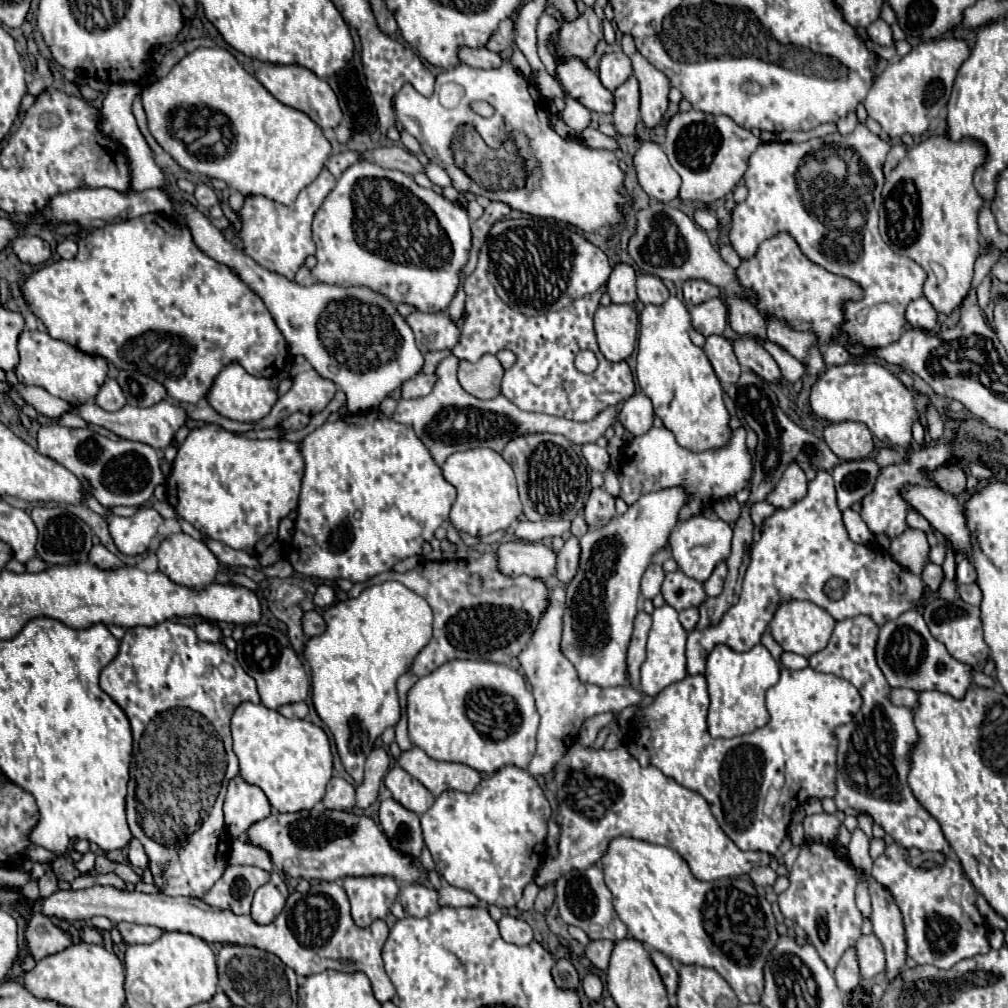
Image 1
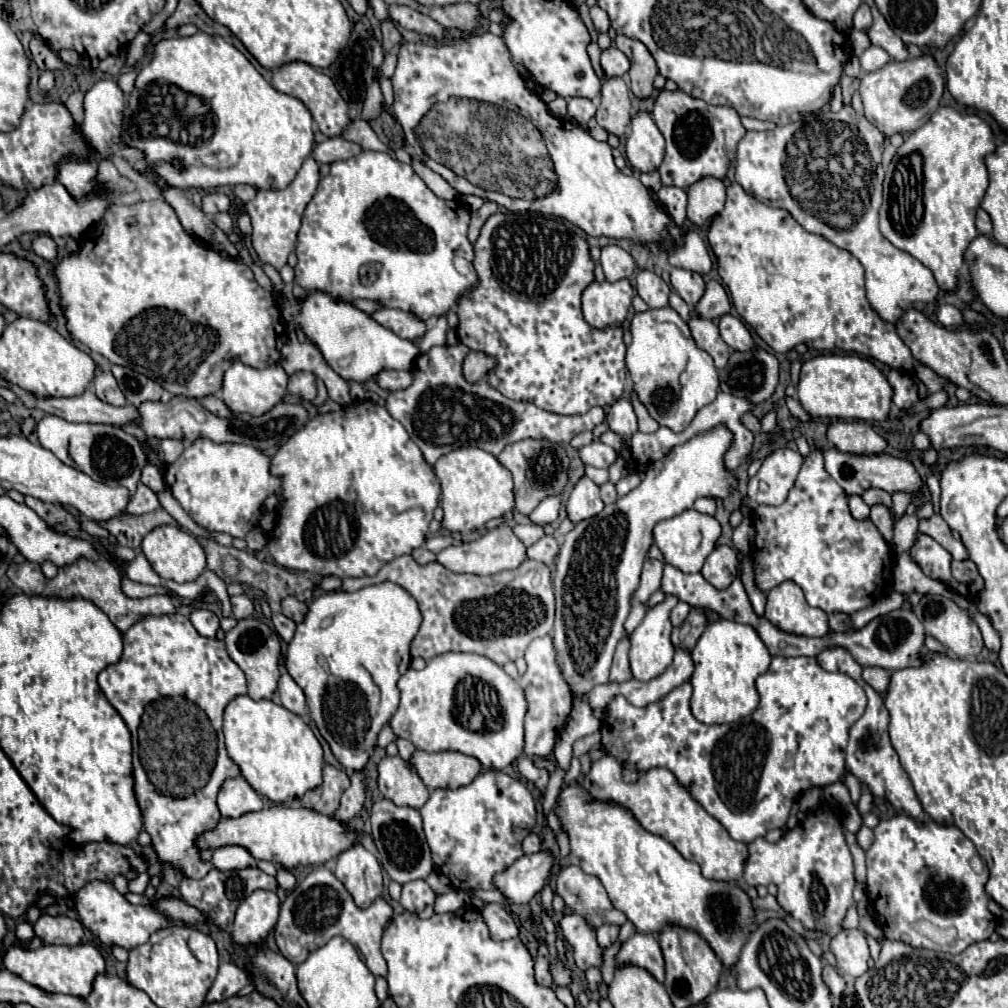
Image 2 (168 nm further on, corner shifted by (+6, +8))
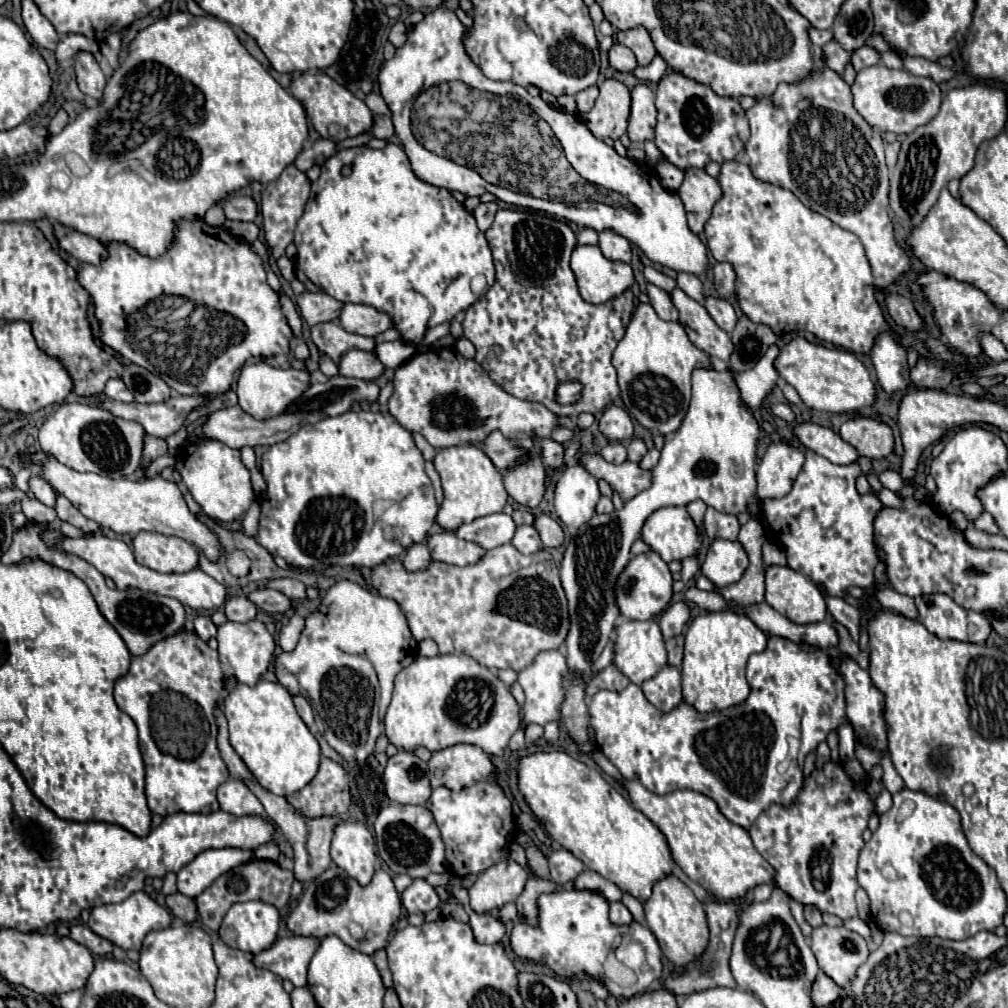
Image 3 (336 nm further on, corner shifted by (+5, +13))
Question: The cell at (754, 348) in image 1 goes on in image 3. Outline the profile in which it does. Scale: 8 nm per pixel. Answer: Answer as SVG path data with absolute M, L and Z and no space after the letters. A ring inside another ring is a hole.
M708 295L708 297L704 297L704 303L702 303L702 305L706 307L708 315L716 321L716 325L718 325L720 329L724 329L726 333L730 333L730 331L736 327L738 315L736 315L736 311L734 311L734 307L732 307L730 301Z

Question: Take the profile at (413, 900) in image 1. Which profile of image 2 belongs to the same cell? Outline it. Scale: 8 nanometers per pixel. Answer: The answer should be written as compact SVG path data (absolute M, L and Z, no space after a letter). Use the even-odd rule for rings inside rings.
M415 880L415 882L403 884L403 892L401 892L399 902L405 910L421 912L425 906L433 904L435 898L437 898L437 894L429 888L429 884L425 880Z

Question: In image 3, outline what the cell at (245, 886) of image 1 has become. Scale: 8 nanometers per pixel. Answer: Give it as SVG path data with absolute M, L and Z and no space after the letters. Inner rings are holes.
M252 859L246 861L234 869L230 869L228 873L220 875L204 893L200 893L200 897L196 897L196 907L200 913L202 923L206 925L204 929L208 931L218 931L220 923L226 915L226 911L240 901L264 901L268 905L274 905L276 909L284 909L290 901L290 887L294 883L294 875L292 871L282 869L278 863L272 861L260 861L260 859Z

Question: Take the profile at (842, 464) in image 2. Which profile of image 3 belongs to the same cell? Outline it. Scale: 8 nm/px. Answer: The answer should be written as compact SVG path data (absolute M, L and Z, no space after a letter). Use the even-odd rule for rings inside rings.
M798 423L792 427L792 433L806 449L812 449L814 453L830 459L832 463L848 465L858 459L856 449L852 449L852 445L842 441L842 437L828 427L816 423Z

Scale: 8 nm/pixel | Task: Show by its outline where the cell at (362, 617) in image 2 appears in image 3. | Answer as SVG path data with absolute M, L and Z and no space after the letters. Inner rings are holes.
M340 579L326 591L326 595L320 599L318 609L306 617L306 625L310 625L310 629L304 627L296 649L290 653L282 651L274 657L274 673L290 695L302 693L310 703L314 703L312 709L316 723L320 727L320 733L324 731L322 735L328 745L336 749L342 759L354 759L362 763L374 751L372 745L376 744L377 738L384 733L383 718L394 689L394 677L400 673L400 669L416 659L418 643L414 641L408 629L406 615L400 605L396 605L396 601L374 595L350 579Z

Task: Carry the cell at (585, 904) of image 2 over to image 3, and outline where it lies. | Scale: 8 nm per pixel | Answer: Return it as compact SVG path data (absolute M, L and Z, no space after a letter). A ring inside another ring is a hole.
M582 871L576 879L574 879L574 885L576 889L588 889L588 891L596 891L600 895L604 895L610 903L614 901L620 901L622 899L622 891L608 879L604 879L602 875L598 875L596 871Z

